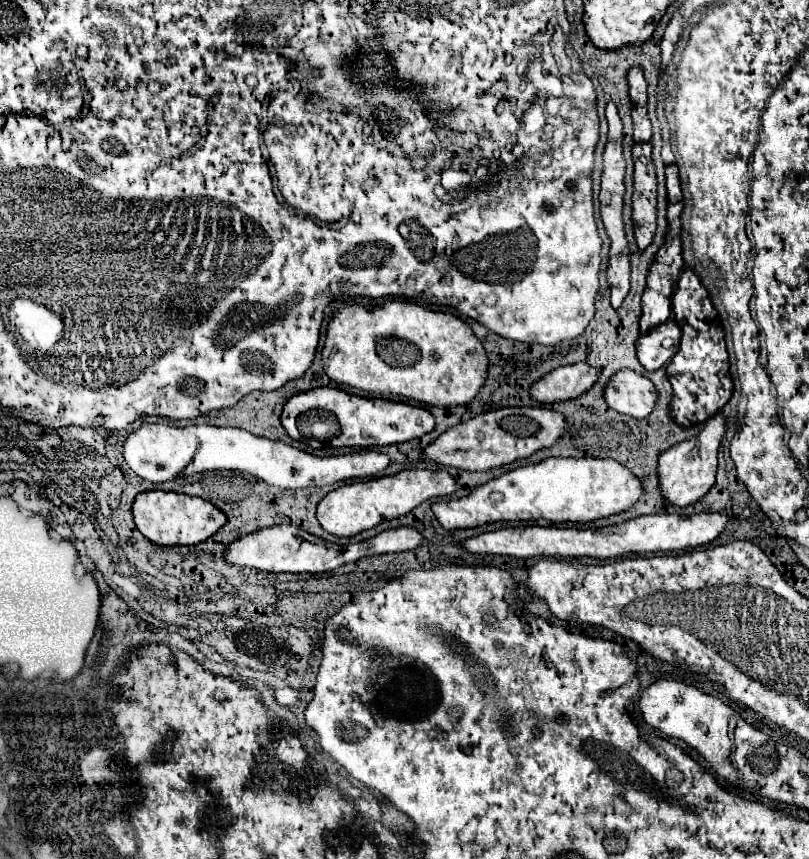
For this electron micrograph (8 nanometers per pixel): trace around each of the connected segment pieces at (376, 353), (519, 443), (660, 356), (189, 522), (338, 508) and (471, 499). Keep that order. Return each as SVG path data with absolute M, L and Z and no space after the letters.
M386 299L380 306L374 307L374 310L366 310L364 306L346 306L342 308L330 322L328 326L328 336L326 336L326 344L322 350L322 364L324 364L324 372L328 372L328 378L332 378L334 382L338 382L340 386L350 386L350 388L358 388L376 396L404 396L410 400L416 400L420 404L426 406L464 406L470 404L474 400L474 396L480 392L480 388L486 384L486 376L488 376L488 354L482 346L482 342L474 336L472 328L458 316L450 314L450 312L432 312L424 306L420 306L419 302L389 300Z
M500 408L450 428L424 450L424 456L436 460L442 466L486 472L490 468L512 464L518 458L528 458L542 448L554 446L564 436L566 428L566 418L560 412L548 408Z
M674 318L660 324L648 332L648 336L640 336L636 342L638 360L646 370L658 370L666 366L680 348L680 326Z
M160 490L138 494L132 506L132 514L138 530L158 546L180 546L180 544L204 542L228 522L224 512L220 512L214 504L198 496L160 492Z
M402 470L398 474L372 478L366 482L346 484L328 492L316 510L320 526L334 536L356 536L362 530L370 530L384 520L400 518L412 512L420 502L432 496L448 496L458 490L456 478L446 470Z
M548 458L538 464L528 464L522 468L516 468L512 472L502 474L500 478L490 480L488 484L482 484L474 488L468 496L448 502L432 504L432 512L438 518L438 522L448 530L458 528L476 528L490 522L512 522L512 520L550 520L550 522L592 522L598 518L614 516L624 510L630 510L644 494L642 482L636 480L636 476L620 462L616 460L600 460L600 458Z

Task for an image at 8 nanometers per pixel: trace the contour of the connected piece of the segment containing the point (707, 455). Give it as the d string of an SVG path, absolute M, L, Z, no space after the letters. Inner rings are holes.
M716 414L708 422L704 422L704 428L694 438L684 440L674 448L668 448L668 452L660 456L660 464L658 464L660 490L670 504L684 508L700 500L712 488L716 478L718 448L724 440L724 434L726 434L726 418L722 414Z

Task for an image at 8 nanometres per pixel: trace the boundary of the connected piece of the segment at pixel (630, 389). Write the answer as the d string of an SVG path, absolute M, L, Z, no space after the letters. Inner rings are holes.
M622 370L610 380L604 398L606 404L616 412L642 420L652 414L658 400L658 392L646 376Z

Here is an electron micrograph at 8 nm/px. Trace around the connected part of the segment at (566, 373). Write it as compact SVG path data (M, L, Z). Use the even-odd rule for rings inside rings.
M586 362L570 364L564 368L556 368L540 380L540 384L532 386L532 398L538 402L560 402L572 400L588 392L598 382L598 370Z

